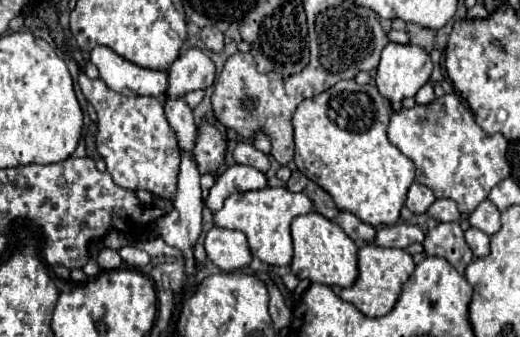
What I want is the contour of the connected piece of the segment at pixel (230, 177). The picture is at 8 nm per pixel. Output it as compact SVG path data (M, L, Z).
M233 165L215 179L215 185L209 189L209 195L205 199L205 207L215 213L223 207L223 201L231 193L253 191L253 189L263 189L263 187L267 187L267 179L261 171L247 165Z

